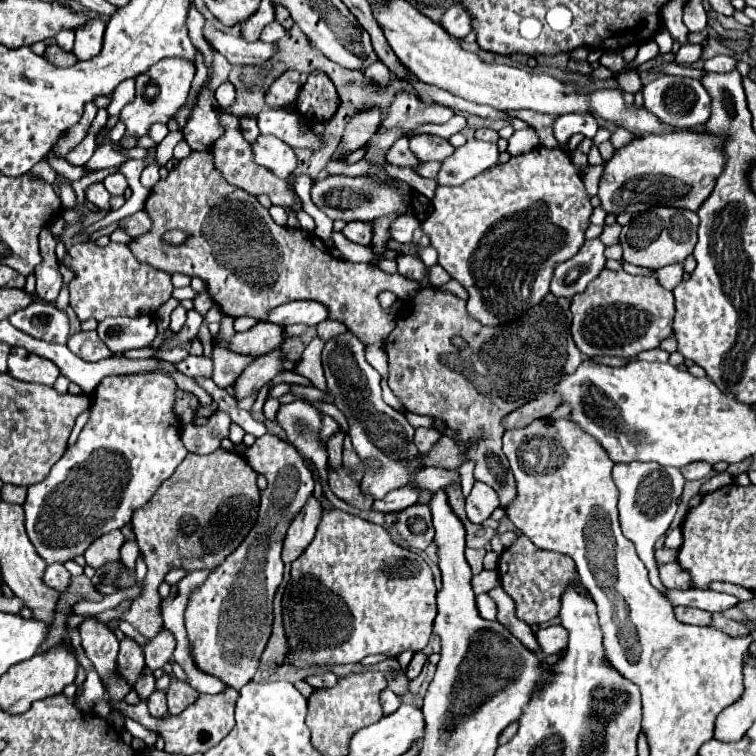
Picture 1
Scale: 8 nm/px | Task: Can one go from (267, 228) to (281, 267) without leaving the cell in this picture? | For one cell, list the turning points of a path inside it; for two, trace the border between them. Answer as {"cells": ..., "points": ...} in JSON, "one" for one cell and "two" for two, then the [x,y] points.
{"cells":"one","points":[[272,247]]}

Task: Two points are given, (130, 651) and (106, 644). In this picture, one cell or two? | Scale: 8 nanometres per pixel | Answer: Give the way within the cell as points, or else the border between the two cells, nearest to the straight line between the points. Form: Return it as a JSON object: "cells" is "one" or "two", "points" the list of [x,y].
{"cells":"two","points":[[120,642],[120,649],[116,660],[117,673],[133,688]]}

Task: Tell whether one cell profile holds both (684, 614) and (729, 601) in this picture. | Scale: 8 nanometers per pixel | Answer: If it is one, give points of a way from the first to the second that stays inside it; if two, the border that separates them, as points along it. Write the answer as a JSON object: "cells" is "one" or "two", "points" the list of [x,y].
{"cells":"two","points":[[674,606],[696,607],[708,611],[712,614]]}

